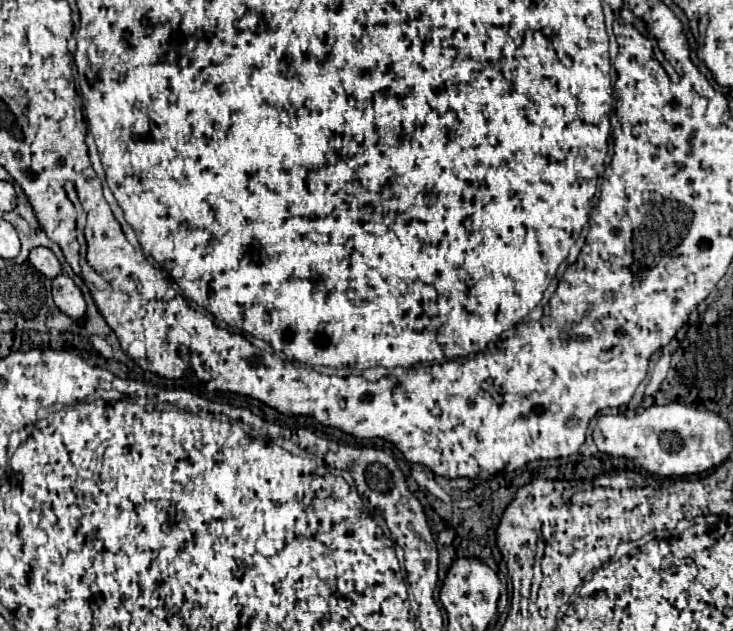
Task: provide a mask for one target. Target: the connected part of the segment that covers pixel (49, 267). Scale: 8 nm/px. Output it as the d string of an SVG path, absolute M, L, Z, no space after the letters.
M35 247L33 251L31 251L31 255L29 255L29 261L31 261L31 265L37 269L37 271L41 271L45 277L49 277L49 279L53 279L53 277L57 277L59 273L61 273L61 263L59 263L59 259L53 255L53 251L51 249L47 249L47 247Z

